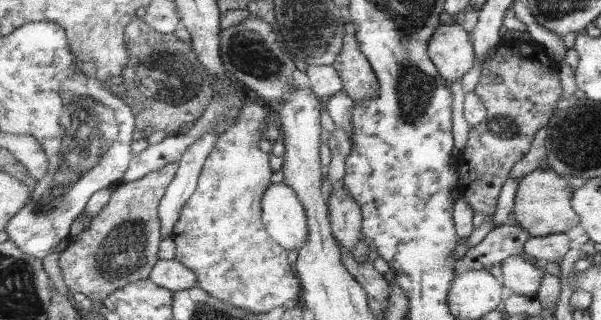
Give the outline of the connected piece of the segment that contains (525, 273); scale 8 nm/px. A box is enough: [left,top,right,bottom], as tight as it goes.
[502,257,545,296]

